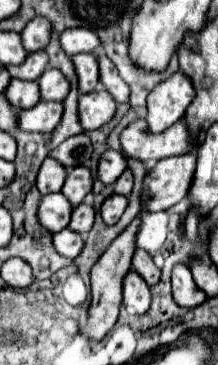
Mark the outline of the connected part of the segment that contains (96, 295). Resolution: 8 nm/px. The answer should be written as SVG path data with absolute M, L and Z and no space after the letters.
M141 208L141 212L137 214L137 218L127 226L125 232L121 232L111 244L109 248L103 252L103 256L97 260L97 264L93 266L91 270L91 308L89 308L89 316L87 316L87 324L83 328L79 328L81 334L89 336L91 340L103 340L109 330L115 326L117 322L117 316L119 316L119 308L121 308L121 280L125 278L125 272L131 270L131 258L133 258L133 252L135 252L135 234L141 226L141 218L143 218L145 208Z

